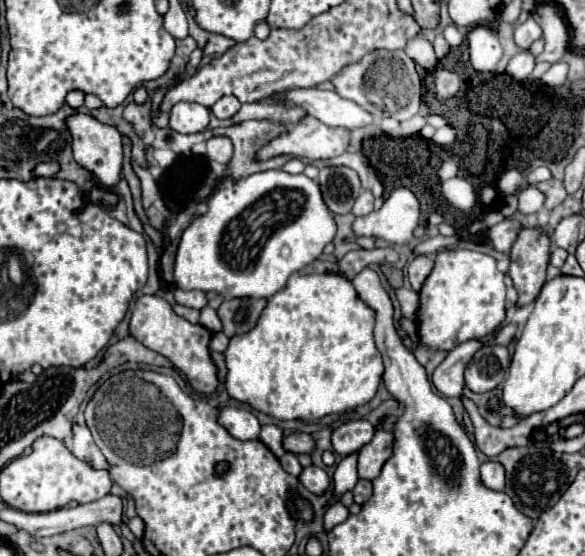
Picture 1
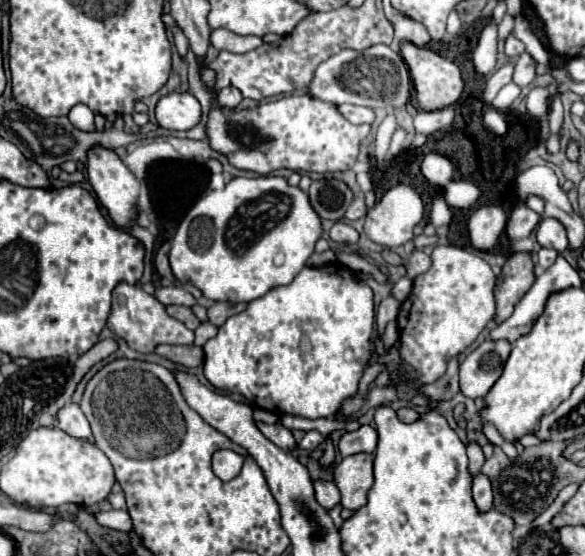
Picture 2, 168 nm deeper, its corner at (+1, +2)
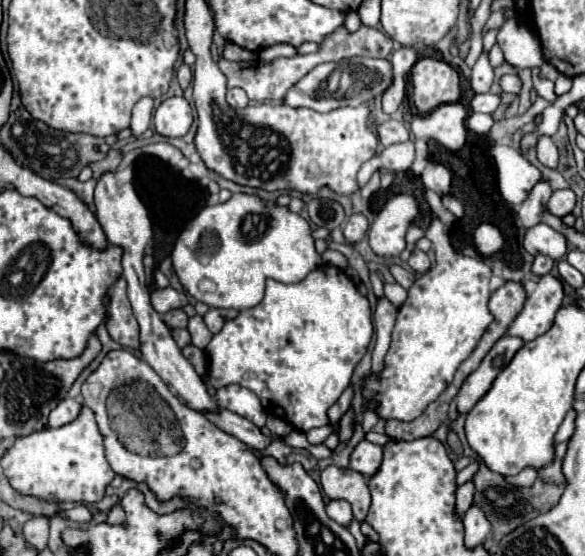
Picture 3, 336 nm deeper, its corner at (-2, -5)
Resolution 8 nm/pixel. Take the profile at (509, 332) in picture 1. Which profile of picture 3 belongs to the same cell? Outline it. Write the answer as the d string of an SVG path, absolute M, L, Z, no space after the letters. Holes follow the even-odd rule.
M543 275L507 333L521 337L523 341L537 339L539 335L551 329L555 313L561 307L561 301L563 301L561 281L553 275Z

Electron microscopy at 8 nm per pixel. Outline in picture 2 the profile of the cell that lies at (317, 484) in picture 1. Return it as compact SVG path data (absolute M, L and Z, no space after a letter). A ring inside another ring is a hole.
M314 480L314 494L320 506L324 506L326 510L330 510L332 506L336 506L340 502L340 492L336 488L334 482L328 480Z

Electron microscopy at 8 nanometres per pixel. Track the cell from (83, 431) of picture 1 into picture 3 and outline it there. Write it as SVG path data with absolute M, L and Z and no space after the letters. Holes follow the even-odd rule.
M61 399L61 403L49 413L49 427L61 427L71 423L81 411L81 403L77 399Z

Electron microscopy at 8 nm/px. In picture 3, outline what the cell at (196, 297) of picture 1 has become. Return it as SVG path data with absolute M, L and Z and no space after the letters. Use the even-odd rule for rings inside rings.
M165 287L165 289L155 289L151 293L151 305L157 313L167 313L171 309L179 309L187 305L187 297L179 291L175 291L173 287Z

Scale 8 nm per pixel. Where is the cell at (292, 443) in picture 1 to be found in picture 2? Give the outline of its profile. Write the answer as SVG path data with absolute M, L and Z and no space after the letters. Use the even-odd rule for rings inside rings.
M258 422L258 428L260 428L260 432L262 432L270 442L274 442L278 448L282 448L282 450L286 450L286 452L296 446L296 440L294 440L294 436L292 436L292 430L284 428L282 424L272 424L272 426L268 426L268 424Z

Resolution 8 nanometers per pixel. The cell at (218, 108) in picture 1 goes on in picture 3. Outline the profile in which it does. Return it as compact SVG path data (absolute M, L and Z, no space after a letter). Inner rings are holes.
M235 87L235 89L229 89L229 91L227 91L227 103L229 103L231 107L245 107L245 105L249 103L249 99L247 99L247 95L245 95L243 89Z

